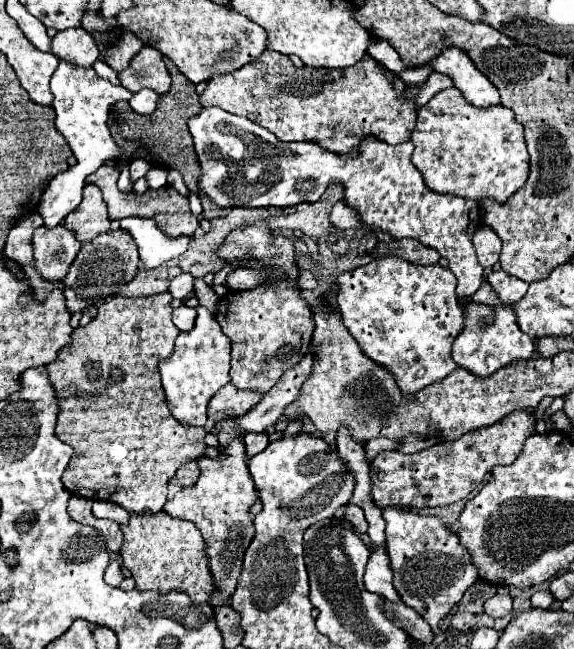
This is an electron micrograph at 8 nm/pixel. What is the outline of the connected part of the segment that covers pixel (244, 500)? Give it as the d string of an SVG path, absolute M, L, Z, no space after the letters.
M227 417L221 421L221 429L218 431L218 457L200 457L200 479L196 485L182 489L174 495L174 499L166 501L164 511L172 517L194 521L196 527L202 531L202 537L208 545L210 555L210 567L216 579L216 595L212 597L212 607L226 605L226 601L232 597L232 591L236 587L236 579L242 569L242 557L252 541L254 525L252 515L248 513L250 505L258 499L254 481L246 467L246 447L244 437L234 427L234 417Z

